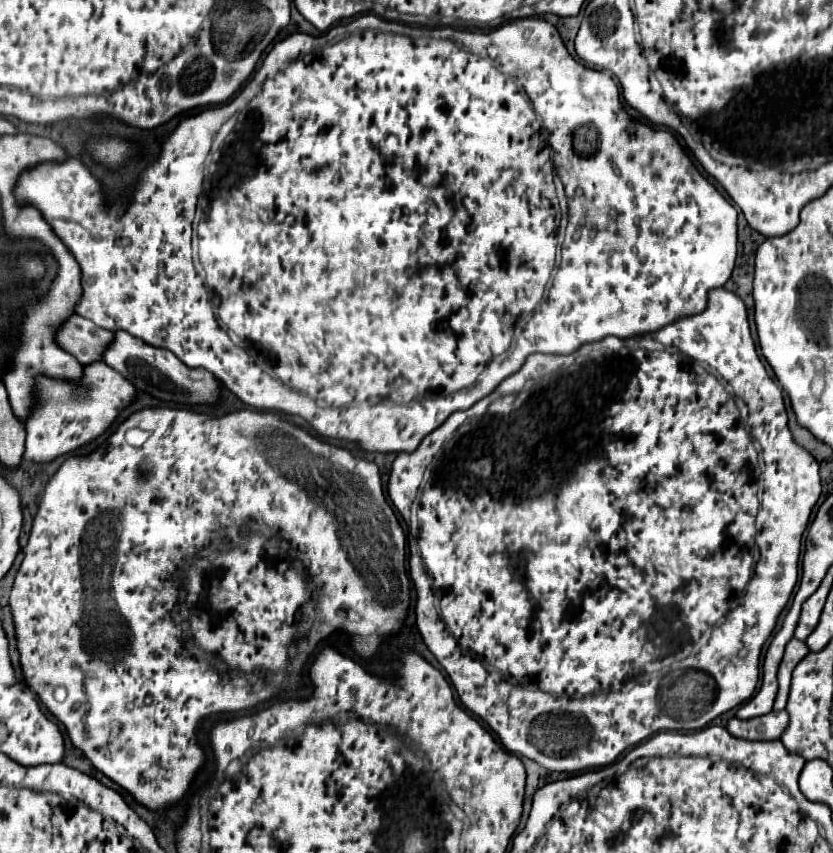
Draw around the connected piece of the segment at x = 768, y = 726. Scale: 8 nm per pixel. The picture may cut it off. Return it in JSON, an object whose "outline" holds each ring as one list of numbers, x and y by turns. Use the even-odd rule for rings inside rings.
{"outline":[[772,711,770,715,758,717,758,719,730,719,728,721,728,731,730,735,746,741,774,741,780,739,784,729,788,727,788,713,786,711]]}

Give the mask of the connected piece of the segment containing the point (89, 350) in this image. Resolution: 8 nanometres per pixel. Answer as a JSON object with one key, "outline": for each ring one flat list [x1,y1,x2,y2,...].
{"outline":[[72,315,56,335,58,345,72,353,82,365,92,365,102,361,104,351,114,341,114,333,96,327,80,315]]}

